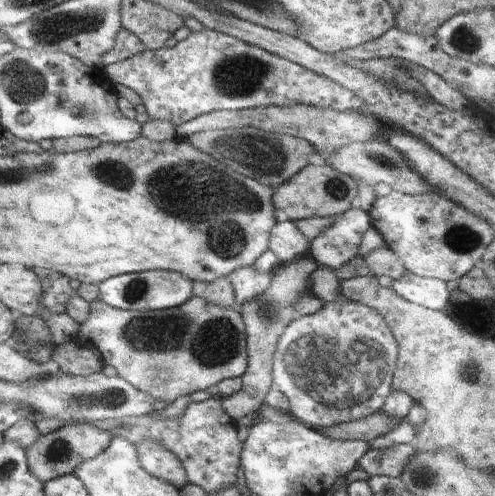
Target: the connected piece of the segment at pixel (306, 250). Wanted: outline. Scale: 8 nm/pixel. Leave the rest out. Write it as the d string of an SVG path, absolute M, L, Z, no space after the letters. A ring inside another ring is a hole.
M277 221L270 231L268 248L278 256L280 263L291 263L310 256L310 244L306 236L292 221Z

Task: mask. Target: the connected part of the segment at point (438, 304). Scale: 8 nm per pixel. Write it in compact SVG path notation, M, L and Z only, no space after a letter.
M408 272L394 279L392 288L398 296L432 310L444 310L444 306L448 304L448 294L450 294L442 280L422 278Z

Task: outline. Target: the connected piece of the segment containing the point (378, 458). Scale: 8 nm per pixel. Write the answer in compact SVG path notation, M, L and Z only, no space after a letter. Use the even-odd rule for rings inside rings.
M409 442L390 446L388 452L384 452L384 448L369 448L358 460L358 466L368 472L368 476L390 474L390 477L398 478L414 454L416 449Z

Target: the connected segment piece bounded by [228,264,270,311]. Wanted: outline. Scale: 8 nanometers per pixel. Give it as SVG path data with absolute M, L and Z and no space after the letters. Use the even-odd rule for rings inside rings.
M252 264L234 270L228 278L230 278L230 284L234 286L234 292L236 292L236 310L238 311L242 308L242 304L254 300L256 294L260 296L262 290L266 290L270 286L270 276L256 274Z

